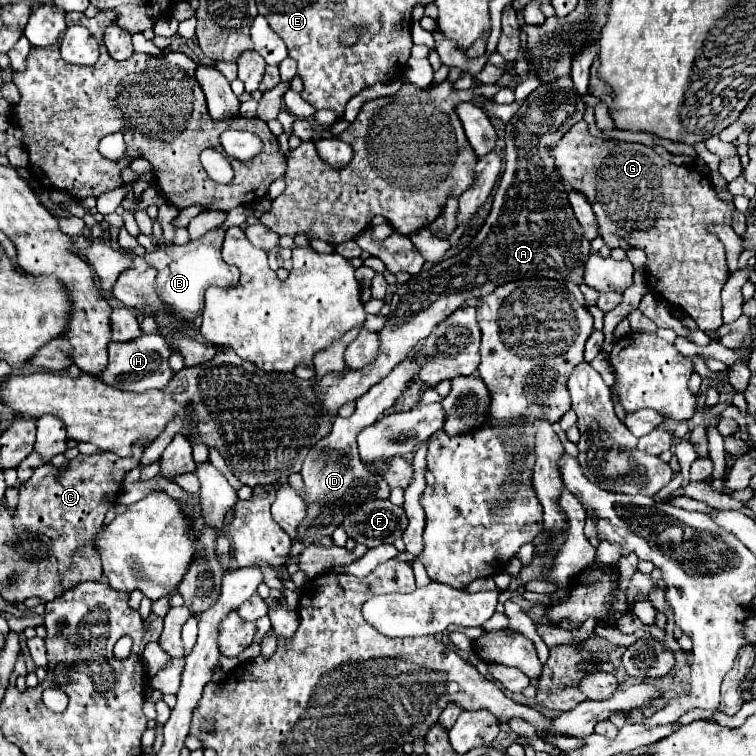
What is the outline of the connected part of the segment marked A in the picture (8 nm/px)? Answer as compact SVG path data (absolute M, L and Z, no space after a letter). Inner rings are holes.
M559 77L551 83L539 85L519 107L519 111L511 117L507 123L507 135L505 135L505 173L499 181L499 187L493 197L493 207L491 213L481 227L481 231L475 235L475 239L469 243L467 249L463 249L455 257L447 257L417 275L413 275L407 283L399 285L391 299L391 313L387 315L387 323L381 329L381 349L377 361L365 369L365 371L345 371L343 375L325 375L317 385L315 385L315 395L319 397L319 405L329 413L337 415L337 409L343 407L347 401L359 399L363 393L369 391L371 385L379 383L381 377L385 377L397 363L403 361L411 353L411 349L427 337L435 325L445 321L455 309L459 309L465 299L471 297L485 297L487 293L493 293L499 285L505 285L509 281L517 279L529 279L529 277L551 277L559 281L571 281L571 283L583 283L583 263L589 253L589 241L581 233L581 225L573 215L573 209L567 201L567 191L563 189L553 157L551 157L551 147L555 141L561 139L561 135L571 129L577 121L583 119L585 113L585 103L577 95L571 77Z

